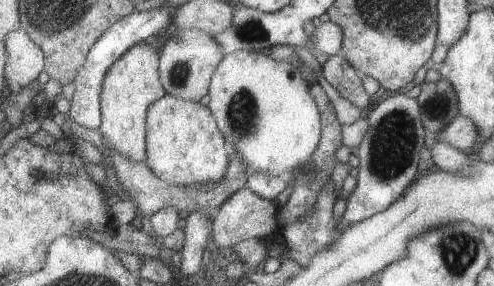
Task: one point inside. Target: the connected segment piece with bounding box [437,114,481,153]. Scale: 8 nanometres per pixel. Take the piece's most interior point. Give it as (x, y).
(462, 133)

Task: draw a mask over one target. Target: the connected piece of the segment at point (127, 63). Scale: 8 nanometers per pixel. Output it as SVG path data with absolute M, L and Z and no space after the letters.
M148 41L141 42L129 48L105 74L101 92L103 124L99 129L123 158L139 161L147 158L147 110L167 94L161 84L160 60L159 50Z

